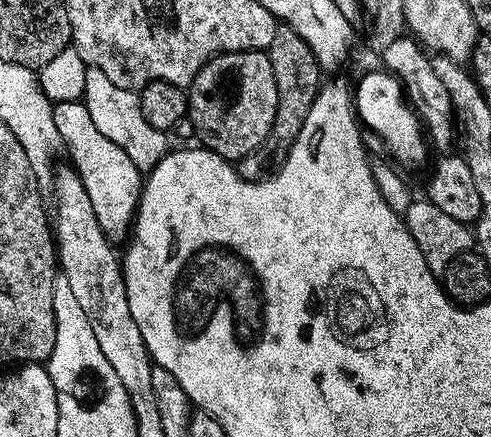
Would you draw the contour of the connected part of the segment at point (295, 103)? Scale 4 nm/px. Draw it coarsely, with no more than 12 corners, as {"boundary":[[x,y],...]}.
{"boundary":[[277,23],[266,49],[278,106],[270,134],[240,161],[265,179],[288,155],[322,84],[302,34]]}

